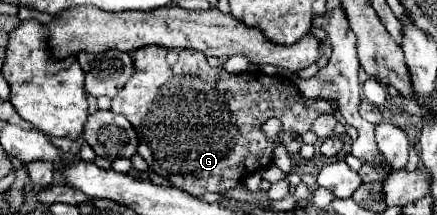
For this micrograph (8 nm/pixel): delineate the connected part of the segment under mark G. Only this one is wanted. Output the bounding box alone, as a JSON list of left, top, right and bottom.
[111,47,335,197]

